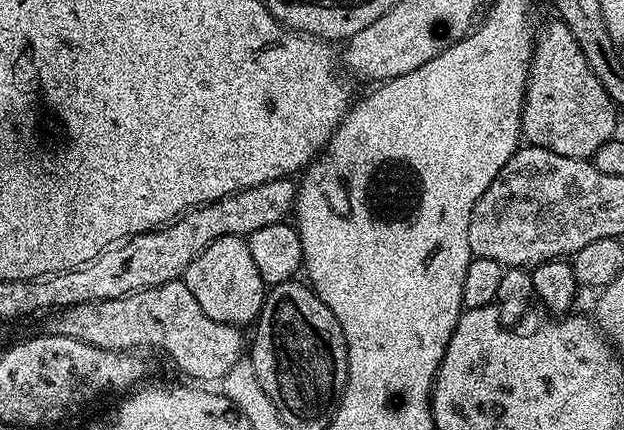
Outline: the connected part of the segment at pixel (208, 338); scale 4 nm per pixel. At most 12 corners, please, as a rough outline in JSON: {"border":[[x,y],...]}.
{"border":[[183,279],[53,311],[43,331],[161,352],[196,382],[243,355]]}

